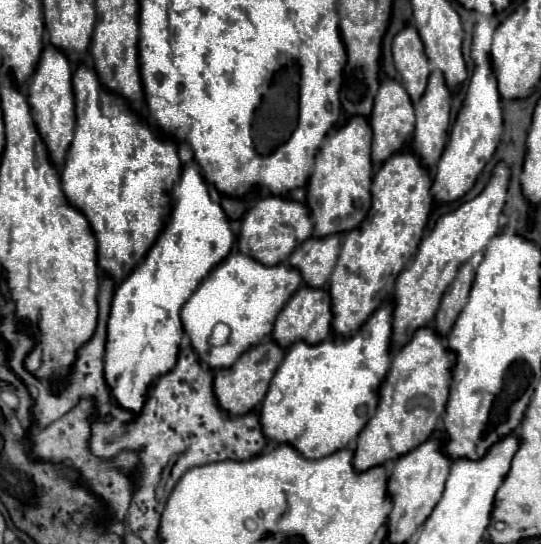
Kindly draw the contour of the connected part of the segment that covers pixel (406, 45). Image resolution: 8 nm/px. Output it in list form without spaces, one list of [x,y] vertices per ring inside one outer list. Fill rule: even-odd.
[[[405,26],[393,38],[393,60],[399,72],[401,84],[405,86],[411,100],[417,102],[423,96],[431,68],[415,26]]]

